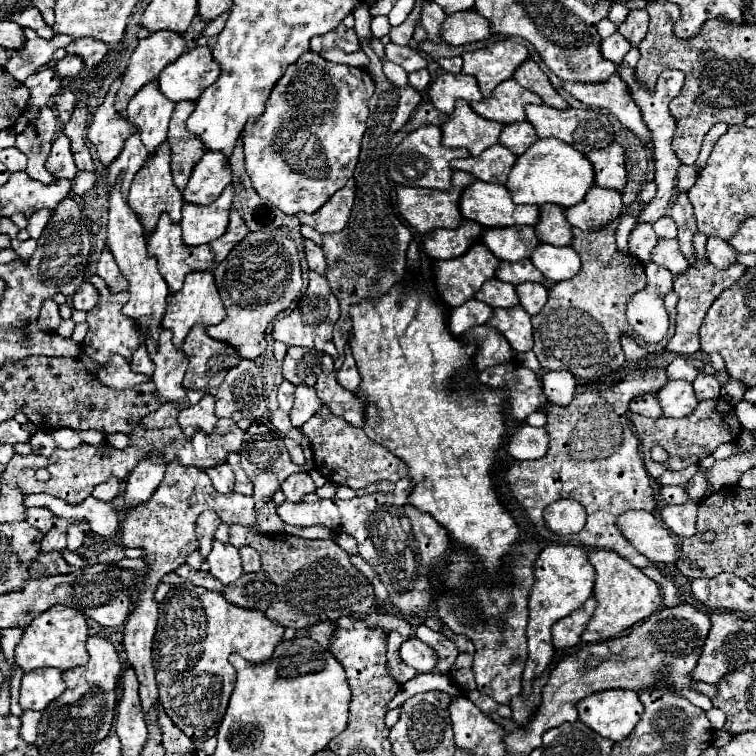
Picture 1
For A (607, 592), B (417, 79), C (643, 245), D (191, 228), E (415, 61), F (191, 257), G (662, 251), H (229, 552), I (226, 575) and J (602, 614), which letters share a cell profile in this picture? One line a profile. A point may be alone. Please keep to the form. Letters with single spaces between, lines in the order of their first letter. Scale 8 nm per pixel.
A J
B
C
D
E
F
G
H I

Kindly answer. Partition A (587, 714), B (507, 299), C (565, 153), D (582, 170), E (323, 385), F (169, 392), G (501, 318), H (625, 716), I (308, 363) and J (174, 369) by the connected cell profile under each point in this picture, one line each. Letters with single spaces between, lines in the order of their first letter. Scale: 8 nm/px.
A H
B
C D
E
F J
G
I

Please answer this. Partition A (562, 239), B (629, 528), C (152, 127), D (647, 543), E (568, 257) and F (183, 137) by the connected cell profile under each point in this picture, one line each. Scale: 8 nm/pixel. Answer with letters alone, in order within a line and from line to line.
A
B D
C
E
F

